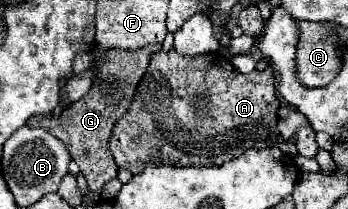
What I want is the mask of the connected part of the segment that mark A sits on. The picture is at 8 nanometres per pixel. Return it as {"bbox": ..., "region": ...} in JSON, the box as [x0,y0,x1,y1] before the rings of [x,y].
{"bbox":[110,48,280,174],"region":[[[174,48],[168,52],[152,54],[150,66],[136,90],[128,114],[124,114],[110,138],[110,152],[118,168],[126,168],[132,174],[140,174],[144,164],[156,162],[166,166],[222,166],[228,160],[234,160],[248,148],[270,148],[272,142],[280,140],[276,128],[278,118],[272,108],[278,108],[280,100],[276,96],[276,72],[274,68],[254,70],[250,74],[240,74],[228,58],[220,52],[182,56]]]}

